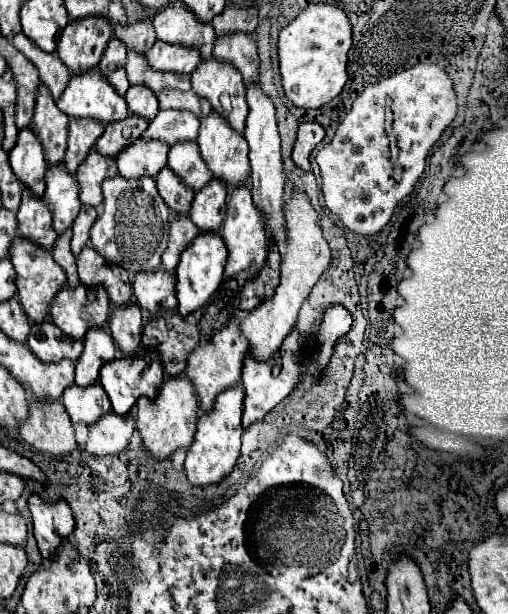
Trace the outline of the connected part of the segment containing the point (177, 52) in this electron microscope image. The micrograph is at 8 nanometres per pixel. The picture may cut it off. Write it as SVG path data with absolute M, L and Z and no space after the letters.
M156 41L152 49L148 49L146 59L158 71L192 73L202 57L196 53L196 49L184 49L184 45L168 45L164 41Z

